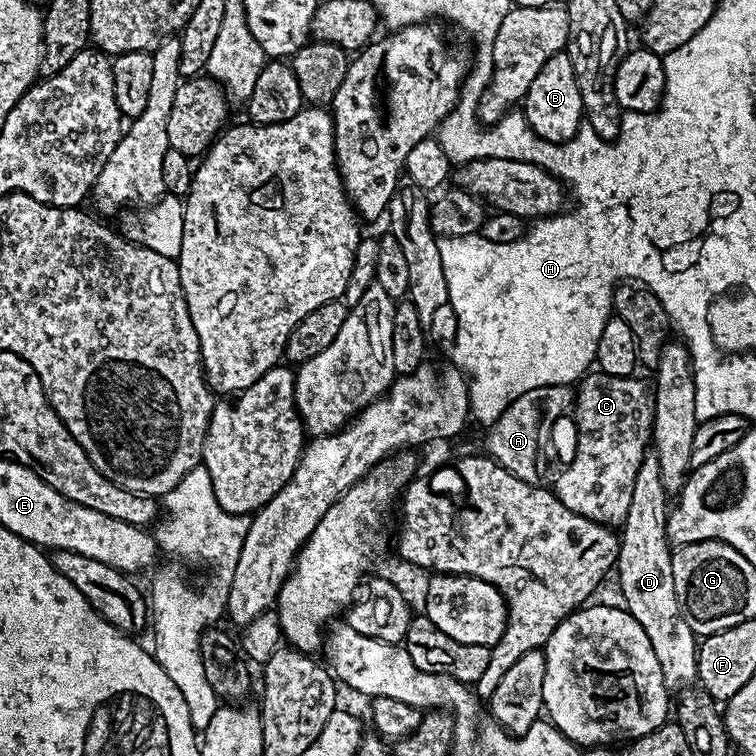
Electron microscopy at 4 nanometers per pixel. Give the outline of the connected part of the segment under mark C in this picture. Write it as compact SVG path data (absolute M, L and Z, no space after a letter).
M592 370L579 381L574 392L576 453L573 454L568 469L554 483L554 491L566 510L574 510L574 514L582 514L582 518L590 518L599 524L623 525L626 514L630 514L630 494L634 494L634 478L638 478L638 466L642 466L650 444L653 393L649 385L647 388L642 381L636 379L635 375L611 376Z

